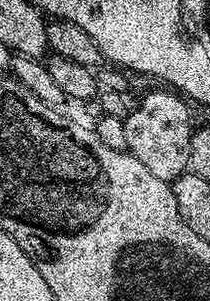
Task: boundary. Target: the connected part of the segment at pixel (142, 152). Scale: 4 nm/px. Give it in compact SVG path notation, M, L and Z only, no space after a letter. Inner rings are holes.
M163 91L167 92L149 93L139 105L135 104L130 109L126 120L123 122L125 142L127 143L127 151L139 159L152 174L157 174L157 178L162 180L174 182L182 172L188 171L189 142L191 141L193 123L191 124L191 112L187 109L189 107L188 101L174 91Z

